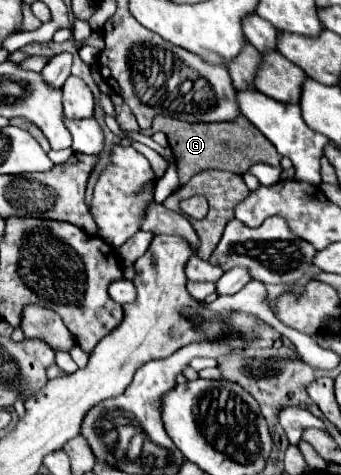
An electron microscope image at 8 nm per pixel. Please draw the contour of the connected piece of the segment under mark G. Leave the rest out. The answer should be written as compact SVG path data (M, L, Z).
M156 116L152 122L152 132L164 132L168 136L170 148L176 158L176 168L180 176L178 188L182 188L194 174L202 170L228 170L236 174L246 174L250 166L264 162L272 166L280 166L280 154L272 146L272 142L266 140L266 136L252 126L250 120L244 116L238 116L230 122L214 122L214 124L188 124L176 118L168 116Z

